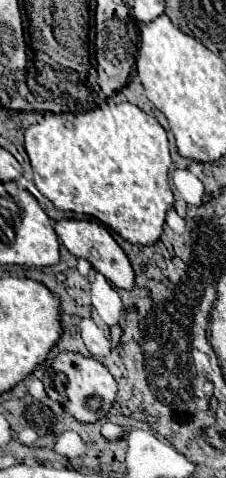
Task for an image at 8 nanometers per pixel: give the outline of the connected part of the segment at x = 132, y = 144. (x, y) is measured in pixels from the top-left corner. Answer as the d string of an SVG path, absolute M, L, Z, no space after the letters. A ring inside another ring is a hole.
M132 103L102 105L84 113L45 112L42 123L26 129L24 145L34 169L34 183L56 209L90 215L132 245L154 245L160 239L166 213L174 207L174 197L168 183L168 167L172 165L168 139L154 117Z

